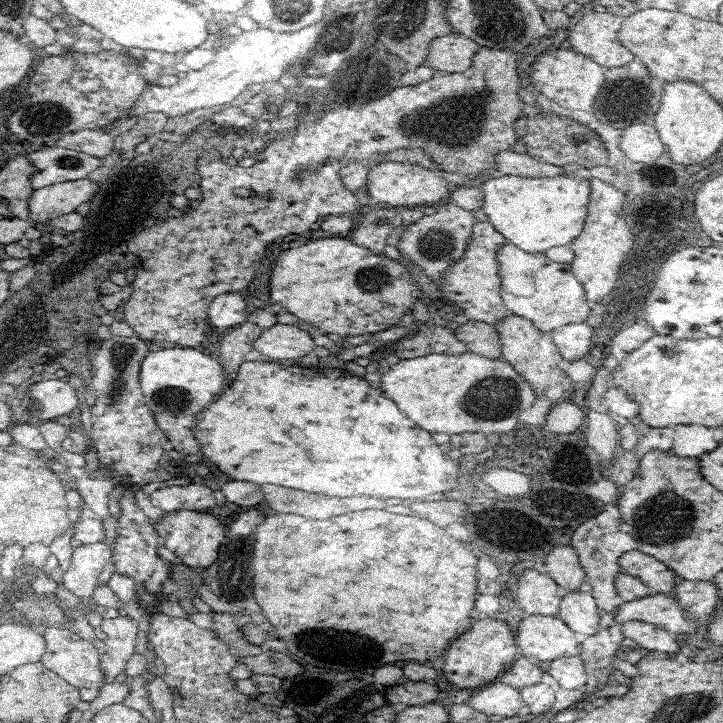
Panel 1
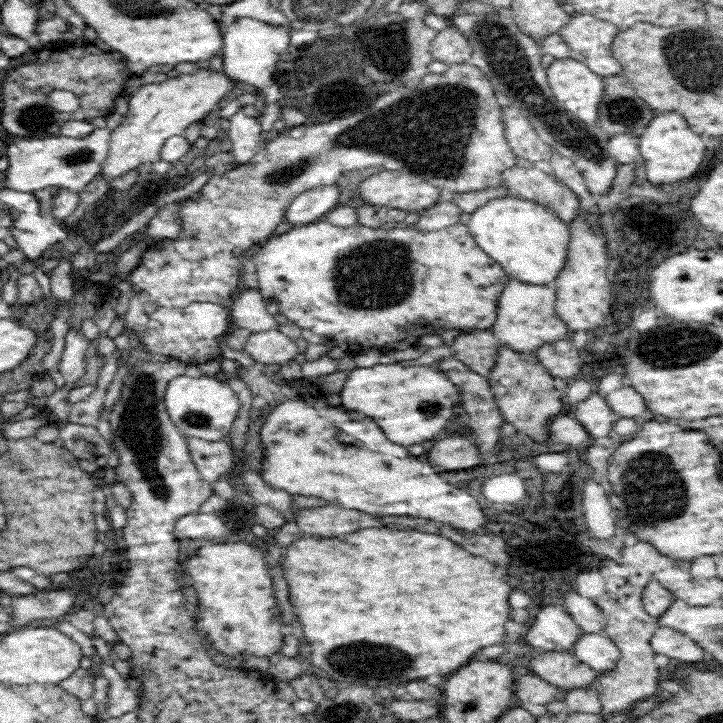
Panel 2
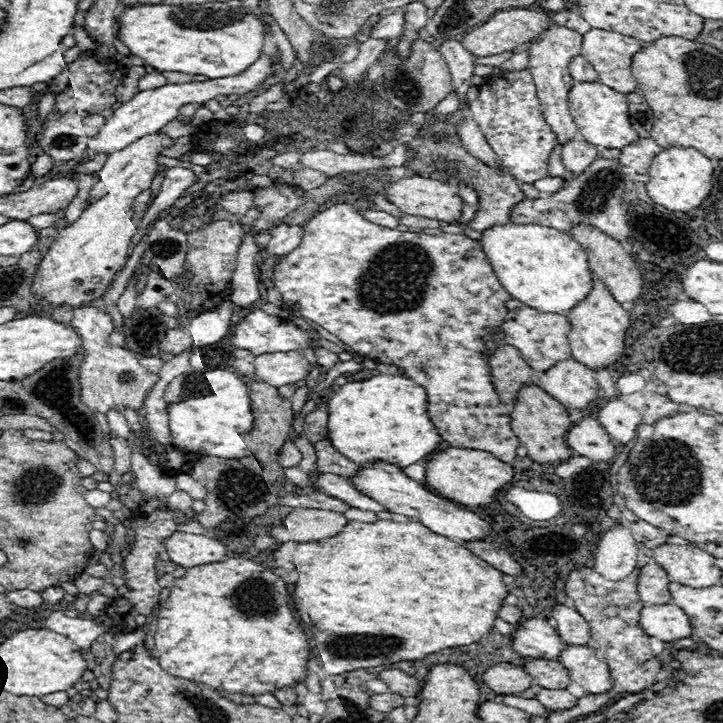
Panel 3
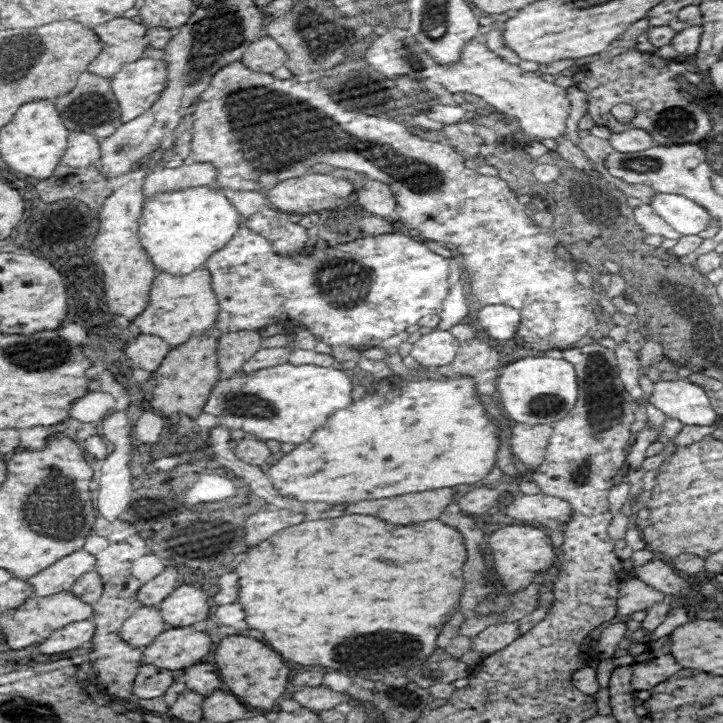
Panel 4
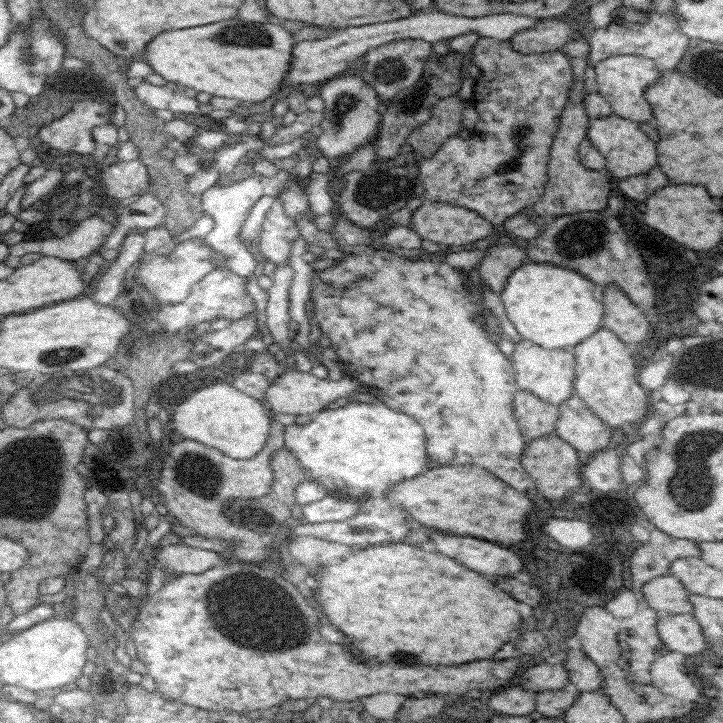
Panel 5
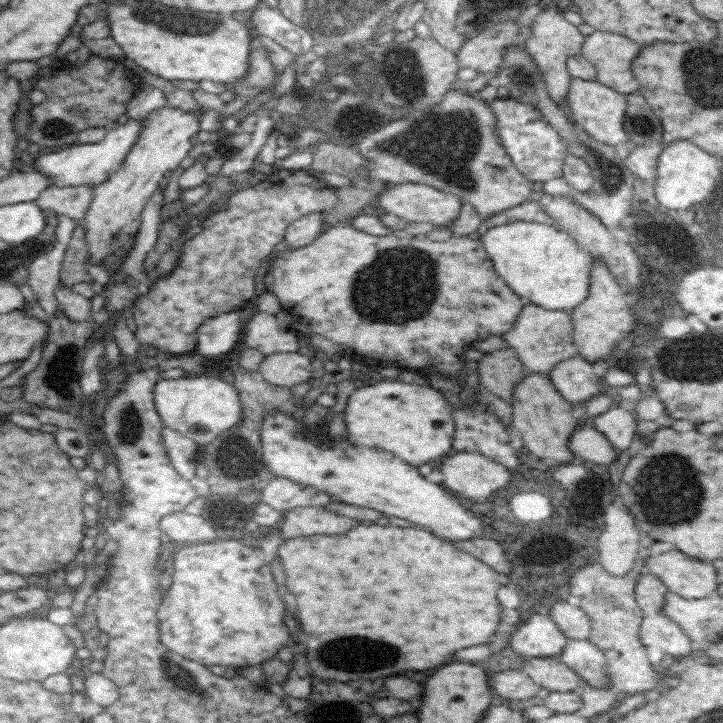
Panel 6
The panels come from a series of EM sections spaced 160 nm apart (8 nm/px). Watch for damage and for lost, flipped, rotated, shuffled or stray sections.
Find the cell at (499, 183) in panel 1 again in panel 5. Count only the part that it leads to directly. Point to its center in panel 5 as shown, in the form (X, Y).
(556, 307)

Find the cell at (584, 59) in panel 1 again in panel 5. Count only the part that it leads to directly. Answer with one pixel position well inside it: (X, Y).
(628, 152)

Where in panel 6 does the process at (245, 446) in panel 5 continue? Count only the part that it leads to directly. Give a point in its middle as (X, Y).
(202, 409)

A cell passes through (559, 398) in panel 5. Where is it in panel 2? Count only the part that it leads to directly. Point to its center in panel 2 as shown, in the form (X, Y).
(526, 316)

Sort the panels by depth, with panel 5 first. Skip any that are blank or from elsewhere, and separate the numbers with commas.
5, 3, 6, 2, 4, 1

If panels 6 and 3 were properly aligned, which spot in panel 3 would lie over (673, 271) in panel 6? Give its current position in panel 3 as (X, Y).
(669, 260)

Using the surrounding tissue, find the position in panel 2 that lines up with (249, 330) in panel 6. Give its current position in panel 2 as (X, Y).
(233, 321)

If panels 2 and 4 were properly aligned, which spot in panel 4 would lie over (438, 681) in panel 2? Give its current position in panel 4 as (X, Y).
(300, 672)

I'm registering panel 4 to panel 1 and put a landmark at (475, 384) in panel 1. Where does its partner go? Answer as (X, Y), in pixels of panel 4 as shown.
(247, 384)

